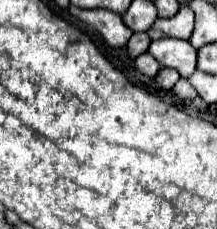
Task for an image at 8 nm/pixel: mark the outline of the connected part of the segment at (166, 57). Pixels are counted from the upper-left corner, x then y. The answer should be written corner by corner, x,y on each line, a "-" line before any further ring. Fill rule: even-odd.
158,39
152,41
148,53
154,55
162,67
172,67
182,77
190,77
196,71
198,51
190,45
190,41

